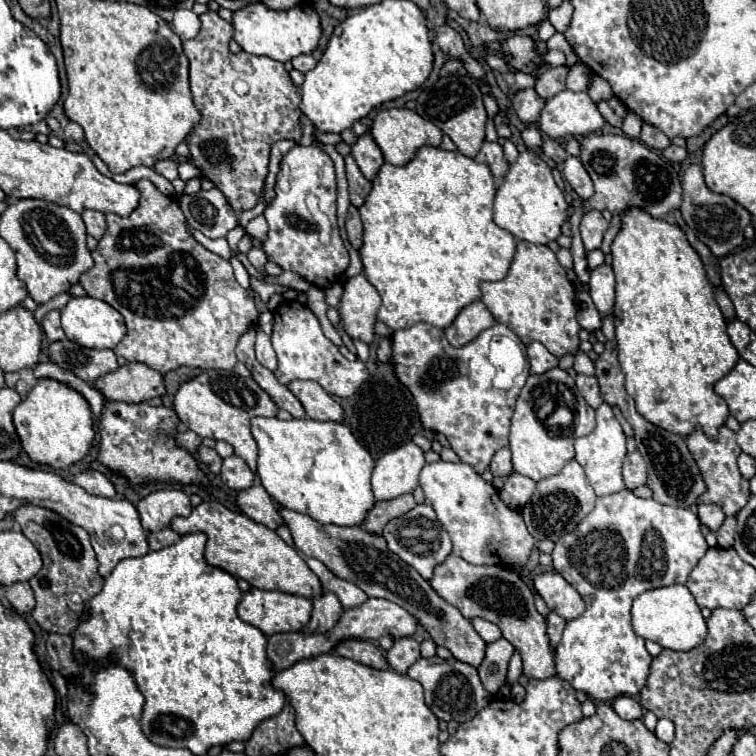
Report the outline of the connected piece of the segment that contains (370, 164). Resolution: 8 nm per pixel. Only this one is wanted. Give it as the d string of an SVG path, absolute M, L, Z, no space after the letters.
M370 133L358 137L358 143L352 145L352 157L354 157L354 161L358 163L362 175L364 175L366 179L370 179L370 181L374 179L376 171L378 171L380 165L384 163L382 151L380 151L380 147L376 145L376 141L372 139Z

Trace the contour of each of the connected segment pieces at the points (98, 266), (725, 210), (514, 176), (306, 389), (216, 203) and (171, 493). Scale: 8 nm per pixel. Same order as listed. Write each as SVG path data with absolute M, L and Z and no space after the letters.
M148 179L136 181L134 187L140 191L138 207L128 217L108 215L106 235L92 251L94 267L80 277L80 285L90 297L112 305L124 317L126 335L116 345L114 353L122 355L128 363L144 363L160 375L182 365L232 371L238 363L234 347L248 325L258 319L254 301L236 283L230 261L204 249L186 231L184 215L172 197L162 195Z
M690 165L684 171L682 189L684 189L684 193L682 193L682 205L680 205L682 217L684 217L686 225L694 231L694 235L704 245L710 247L710 251L712 251L714 257L724 257L724 255L732 253L736 247L742 245L742 241L744 241L744 227L752 221L752 215L742 205L738 205L736 201L732 201L730 197L712 193L706 187L706 183L704 183L702 167L700 165Z
M532 151L520 153L514 165L510 165L504 181L500 183L494 199L494 223L510 231L516 239L530 241L534 245L546 245L560 235L560 225L566 219L566 199L562 189L552 177L552 169L540 155Z
M292 381L286 385L306 409L306 415L316 421L342 421L342 407L314 381Z
M216 187L198 191L196 195L182 195L178 203L190 227L202 231L208 239L226 237L238 225L234 209Z
M160 489L140 499L136 509L146 531L160 531L168 527L174 517L188 517L192 505L182 489Z

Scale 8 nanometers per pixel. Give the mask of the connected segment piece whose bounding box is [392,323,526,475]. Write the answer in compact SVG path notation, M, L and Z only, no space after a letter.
M416 323L408 329L392 333L394 375L398 375L398 381L412 393L422 427L432 433L446 435L460 461L470 463L478 475L488 469L494 453L508 445L508 429L514 403L526 383L520 375L512 389L492 387L496 369L488 361L488 351L490 339L494 335L512 337L520 347L524 347L526 357L525 345L518 341L518 337L506 325L500 323L482 331L474 341L460 349L450 347L442 329L428 323Z

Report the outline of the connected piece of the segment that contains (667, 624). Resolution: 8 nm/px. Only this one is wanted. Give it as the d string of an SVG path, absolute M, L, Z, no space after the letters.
M686 585L658 587L638 595L632 605L632 627L640 637L672 651L690 651L706 639L706 621Z

